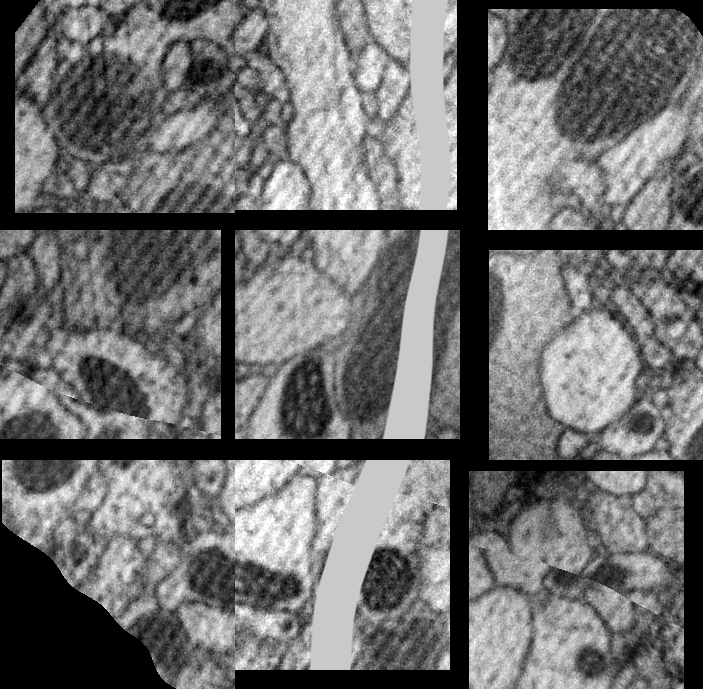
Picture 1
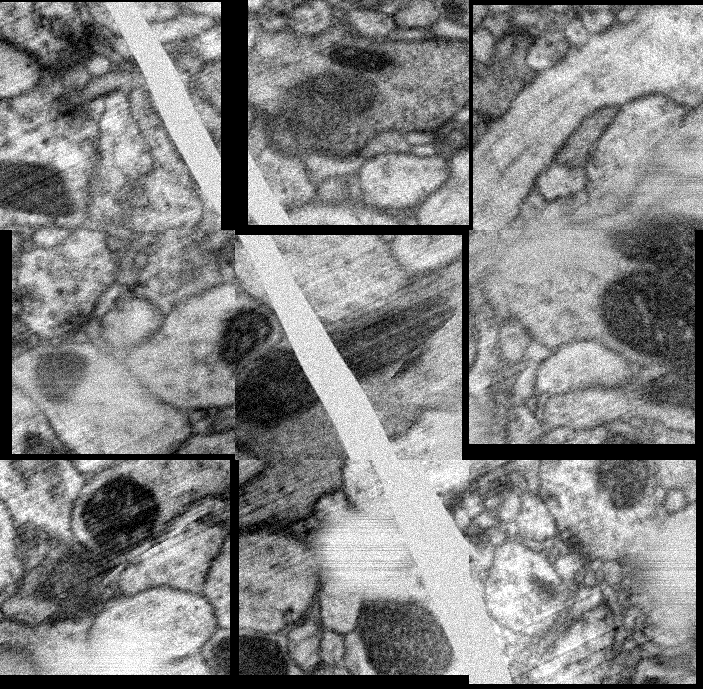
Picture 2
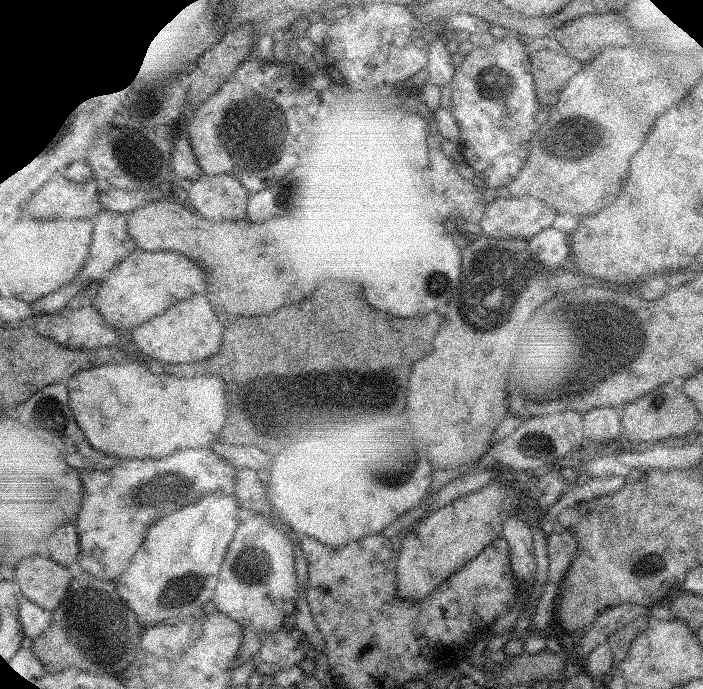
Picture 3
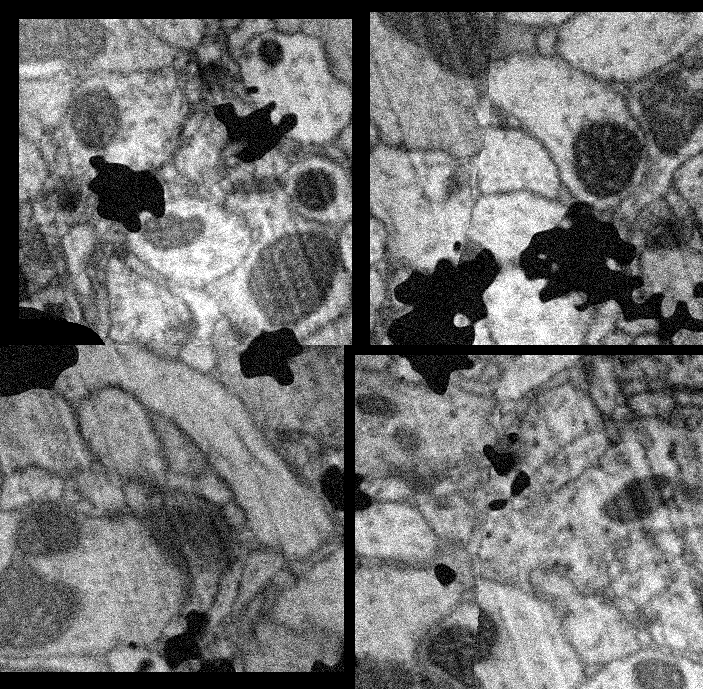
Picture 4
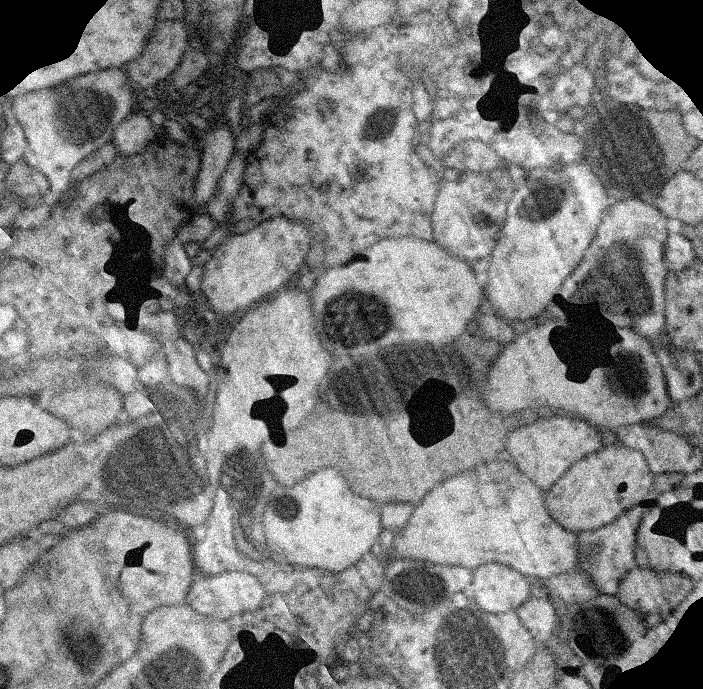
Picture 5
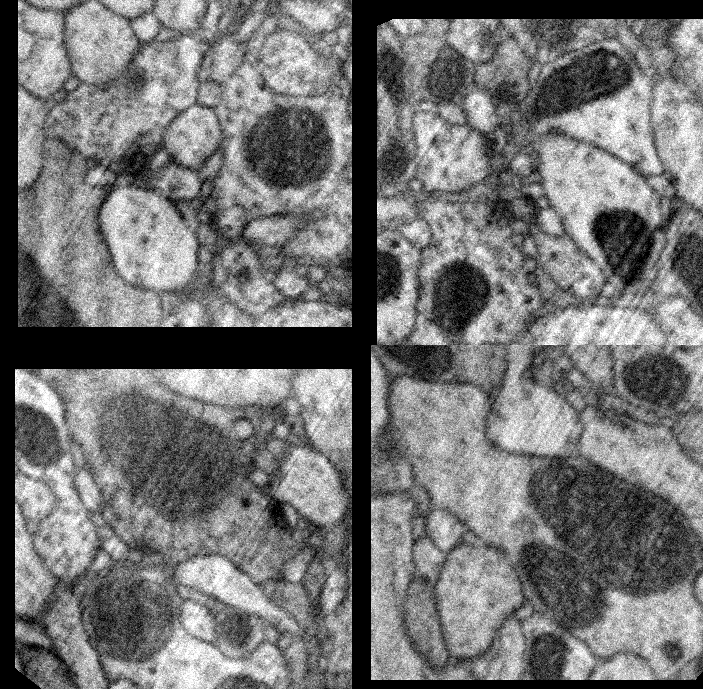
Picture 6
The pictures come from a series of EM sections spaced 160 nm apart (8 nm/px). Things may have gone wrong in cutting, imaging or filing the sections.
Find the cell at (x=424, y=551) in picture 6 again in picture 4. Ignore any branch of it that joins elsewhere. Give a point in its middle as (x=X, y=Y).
(x=209, y=485)

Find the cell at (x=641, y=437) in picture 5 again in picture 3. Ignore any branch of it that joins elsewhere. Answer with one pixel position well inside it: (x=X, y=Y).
(x=84, y=328)

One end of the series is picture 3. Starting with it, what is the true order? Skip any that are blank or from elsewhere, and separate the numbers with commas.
3, 5, 4, 2, 1, 6

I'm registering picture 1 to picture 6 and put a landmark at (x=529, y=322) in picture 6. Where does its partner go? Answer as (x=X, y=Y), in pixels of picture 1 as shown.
(x=182, y=371)

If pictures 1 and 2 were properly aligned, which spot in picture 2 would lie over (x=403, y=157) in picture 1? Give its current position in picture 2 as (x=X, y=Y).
(x=508, y=230)

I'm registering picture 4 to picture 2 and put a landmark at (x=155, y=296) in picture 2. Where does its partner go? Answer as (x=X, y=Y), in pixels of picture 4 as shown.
(x=577, y=603)

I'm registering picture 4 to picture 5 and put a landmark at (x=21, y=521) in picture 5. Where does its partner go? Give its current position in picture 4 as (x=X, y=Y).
(x=63, y=481)

